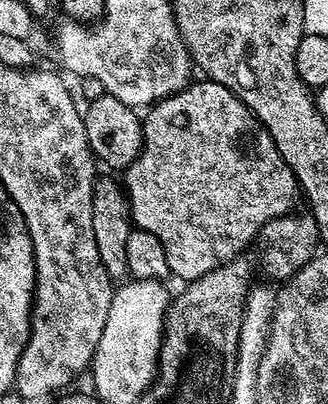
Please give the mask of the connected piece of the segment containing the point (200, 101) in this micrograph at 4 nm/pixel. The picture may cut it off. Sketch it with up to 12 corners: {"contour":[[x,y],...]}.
{"contour":[[225,85],[142,116],[132,224],[182,281],[240,258],[301,188]]}

